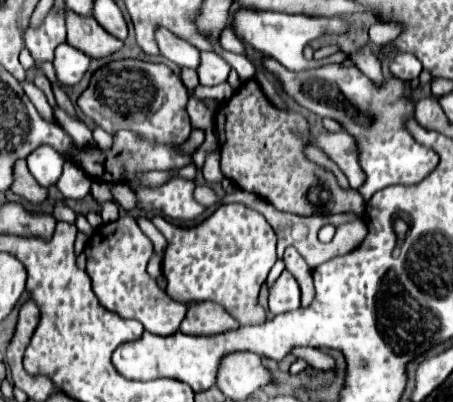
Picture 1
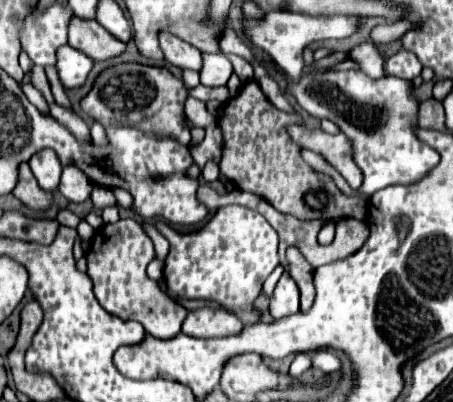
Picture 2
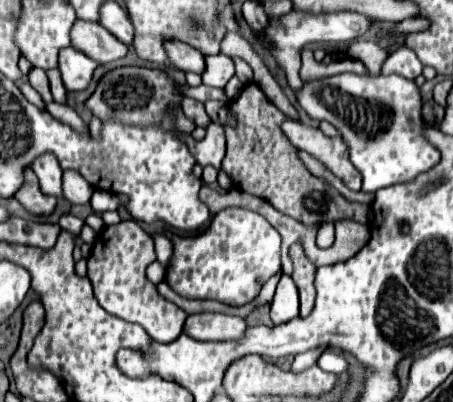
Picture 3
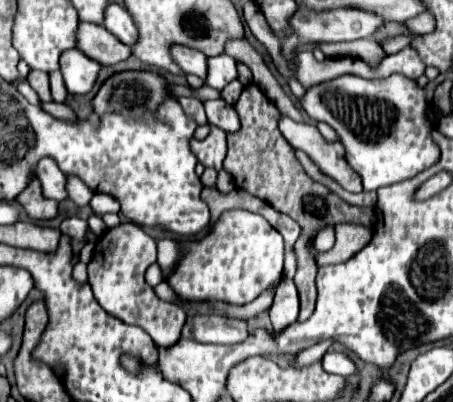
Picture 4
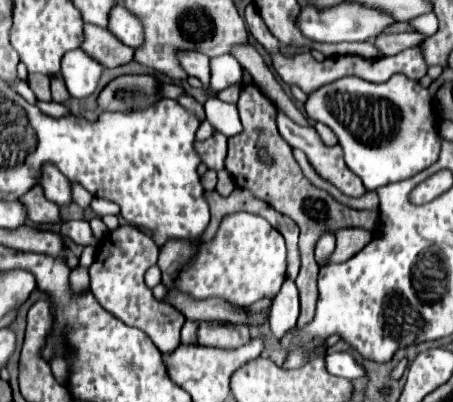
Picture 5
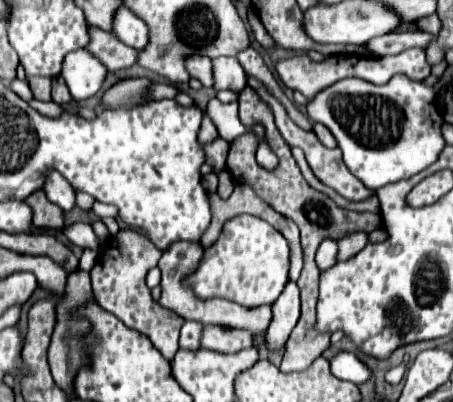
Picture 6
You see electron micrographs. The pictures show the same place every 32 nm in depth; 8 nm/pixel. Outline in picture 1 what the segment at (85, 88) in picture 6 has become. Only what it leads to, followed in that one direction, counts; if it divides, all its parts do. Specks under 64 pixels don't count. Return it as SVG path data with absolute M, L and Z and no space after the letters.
M60 44L54 52L54 68L56 68L56 78L62 82L62 84L76 84L80 82L80 78L84 76L84 72L88 70L88 64L90 64L90 58L80 52L78 48L72 48L70 44Z

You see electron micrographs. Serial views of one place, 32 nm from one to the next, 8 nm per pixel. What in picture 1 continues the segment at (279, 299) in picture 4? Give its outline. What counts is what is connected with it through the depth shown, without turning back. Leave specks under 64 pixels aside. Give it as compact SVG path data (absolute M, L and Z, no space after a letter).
M284 270L278 276L278 280L272 284L268 304L270 304L272 314L290 312L290 310L300 308L300 286L288 270Z

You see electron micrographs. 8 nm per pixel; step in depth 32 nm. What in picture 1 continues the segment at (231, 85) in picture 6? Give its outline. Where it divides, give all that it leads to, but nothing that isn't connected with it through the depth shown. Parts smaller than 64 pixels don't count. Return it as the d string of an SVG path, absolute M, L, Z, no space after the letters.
M200 52L200 66L196 68L196 72L202 86L216 86L220 82L226 82L230 64L214 52Z

